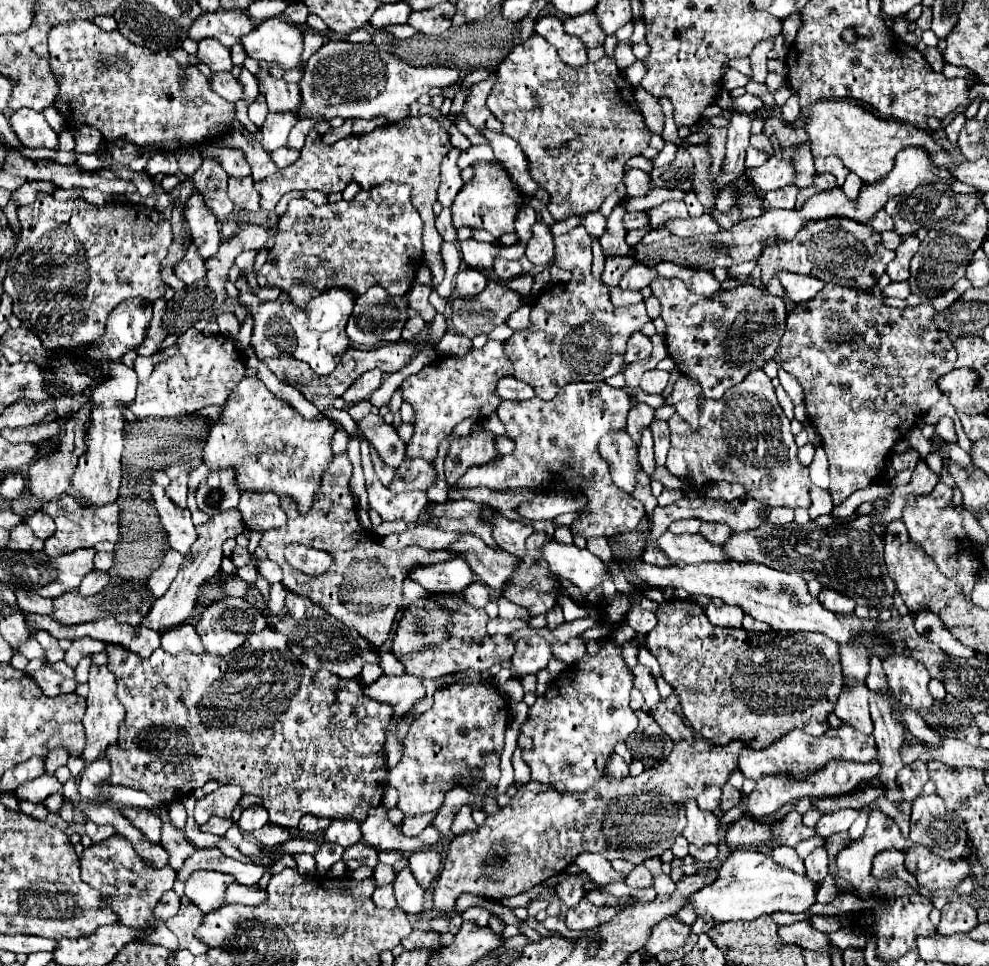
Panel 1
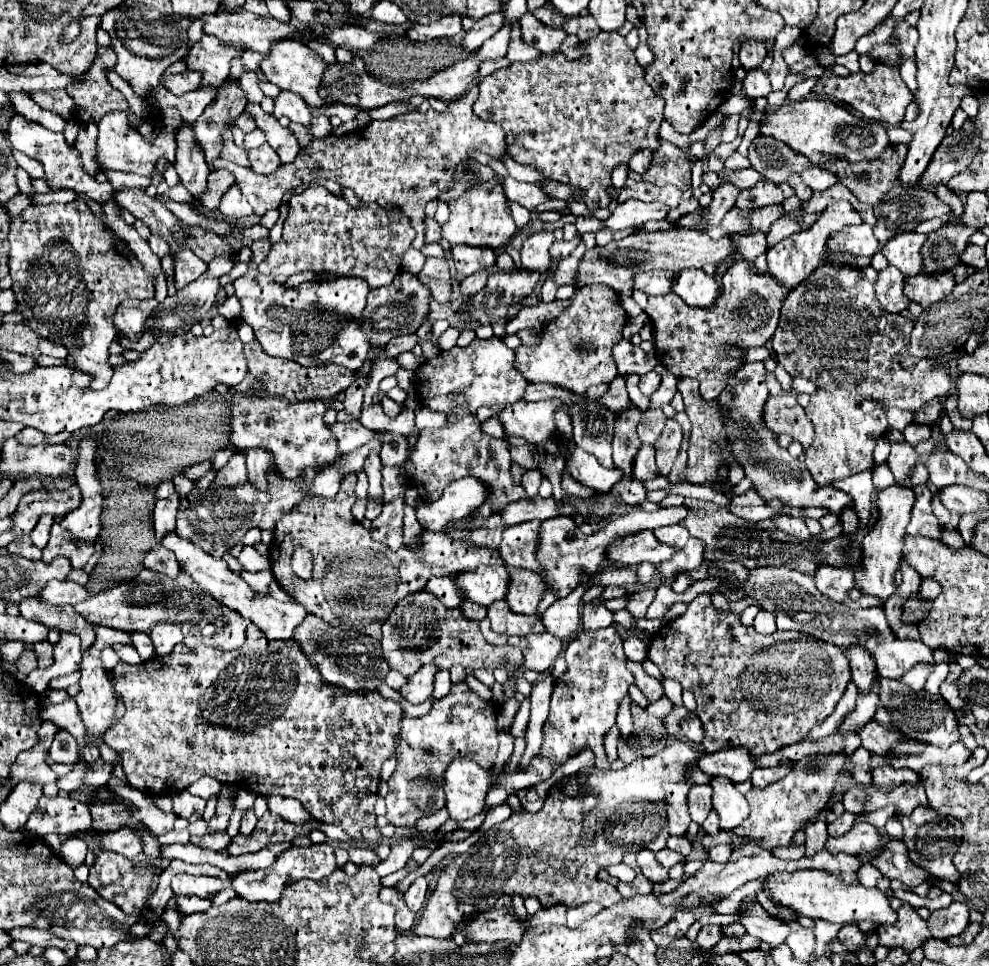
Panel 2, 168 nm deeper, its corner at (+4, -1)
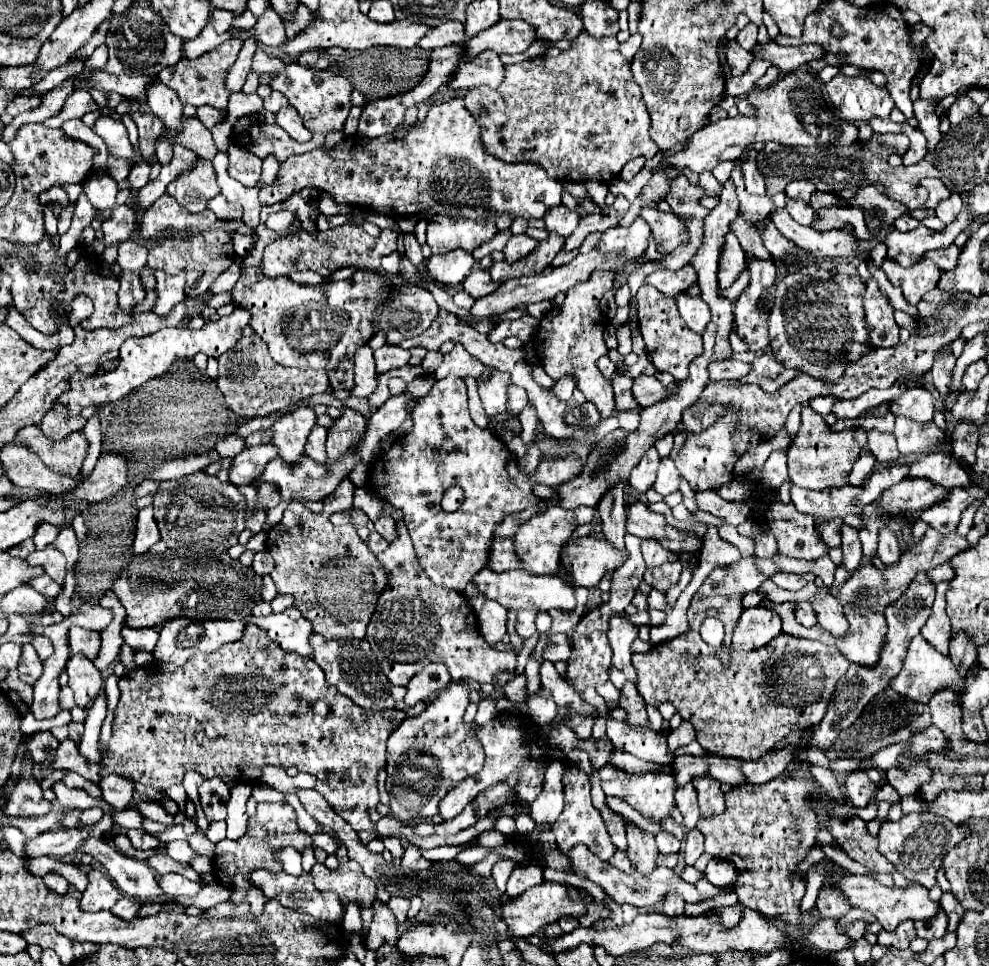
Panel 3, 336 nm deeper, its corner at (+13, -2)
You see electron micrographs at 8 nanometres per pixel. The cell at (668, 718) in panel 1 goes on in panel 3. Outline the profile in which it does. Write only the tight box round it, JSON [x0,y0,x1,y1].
[608,613,638,685]

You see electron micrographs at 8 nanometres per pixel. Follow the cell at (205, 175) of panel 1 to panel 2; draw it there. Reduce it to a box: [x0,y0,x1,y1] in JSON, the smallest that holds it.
[195,76,247,162]

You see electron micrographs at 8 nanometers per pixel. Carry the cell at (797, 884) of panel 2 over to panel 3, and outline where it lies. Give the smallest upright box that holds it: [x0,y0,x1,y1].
[830,875,940,931]

